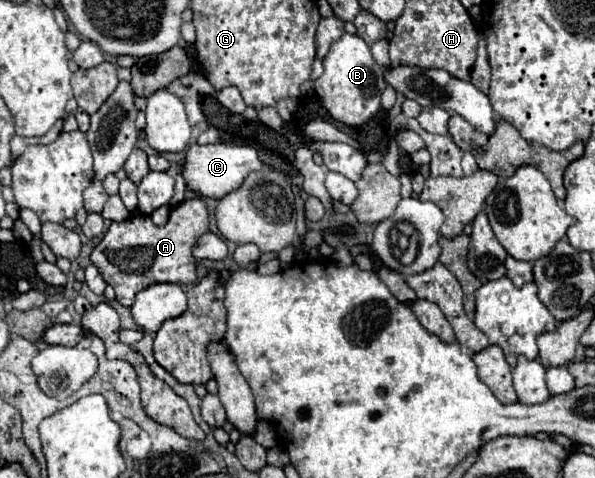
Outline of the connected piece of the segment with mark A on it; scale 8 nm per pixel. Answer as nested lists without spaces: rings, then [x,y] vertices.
[[[190,198],[172,208],[164,226],[156,226],[146,214],[130,216],[124,222],[112,222],[104,238],[94,248],[90,260],[100,268],[106,284],[116,290],[116,300],[122,306],[132,306],[138,290],[144,290],[156,282],[194,284],[196,258],[192,256],[192,248],[196,240],[206,232],[208,206],[202,198]]]

